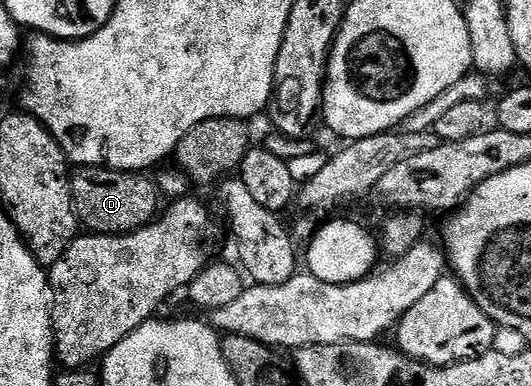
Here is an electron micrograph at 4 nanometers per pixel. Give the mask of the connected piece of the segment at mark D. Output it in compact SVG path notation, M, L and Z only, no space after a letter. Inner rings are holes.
M82 166L72 171L69 187L73 193L73 207L77 213L78 223L86 231L94 234L129 234L132 230L139 230L148 226L158 217L157 205L163 202L158 191L156 181L145 172L132 170L111 170L107 166Z

